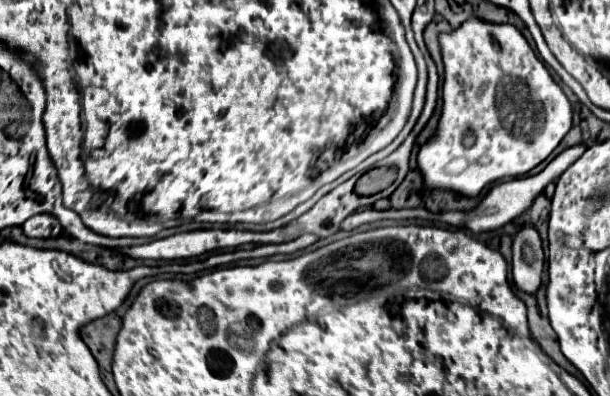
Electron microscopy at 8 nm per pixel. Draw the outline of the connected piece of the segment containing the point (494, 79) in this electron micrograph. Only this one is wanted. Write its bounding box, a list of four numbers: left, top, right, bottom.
[417,18,571,198]

